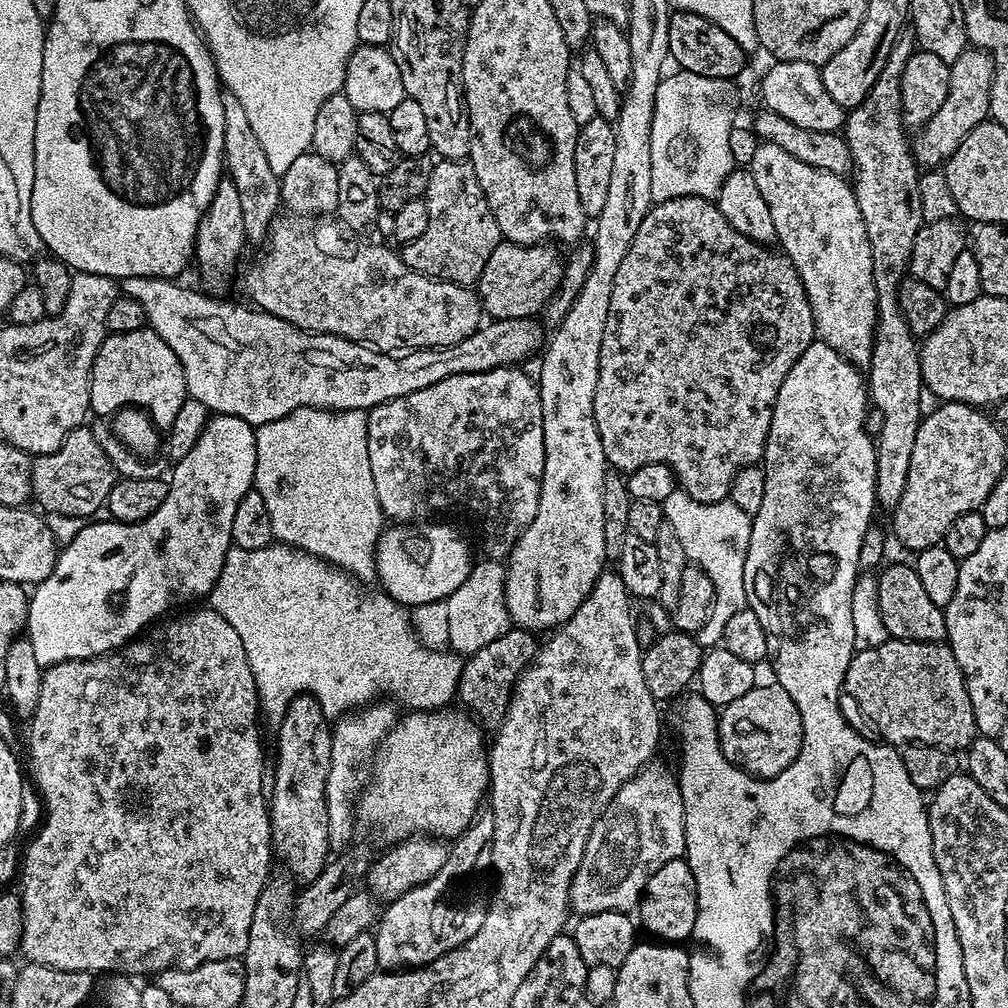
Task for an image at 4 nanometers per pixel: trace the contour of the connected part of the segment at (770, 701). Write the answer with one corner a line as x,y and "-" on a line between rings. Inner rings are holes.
775,682
761,683
750,690
750,694
742,694
742,698
730,702
719,713
720,730
718,733
718,746
722,754
734,766
744,769
750,775
761,780
773,780
782,770
786,770
795,762
804,744
804,726
802,714
798,714
798,706
782,685

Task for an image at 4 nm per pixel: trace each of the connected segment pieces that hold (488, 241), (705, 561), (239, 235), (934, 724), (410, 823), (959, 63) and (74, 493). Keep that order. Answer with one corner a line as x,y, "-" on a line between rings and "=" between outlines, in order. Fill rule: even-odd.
437,159
432,165
426,203
430,214
426,234
403,245
404,264
410,271
420,272
423,276
448,280
451,284
475,285
482,270
486,270
486,262
490,262
490,254
494,254
502,242
502,237
471,163
=
678,490
670,494
662,505
664,518
674,528
689,562
697,564
714,586
716,599
712,601
710,618
702,626
702,630
694,633
696,640
704,650
715,648
724,639
726,622
738,610
745,608
748,602
746,594
746,550
750,546
750,530
752,517
747,516
729,498
713,504
698,502
690,493
=
221,178
214,190
210,206
204,211
200,226
196,231
195,263
200,263
200,280
203,291
209,296
224,298
232,288
232,279
236,276
236,267
240,264
240,255
248,240
246,226
242,226
242,205
238,202
238,188
231,178
=
889,638
882,644
861,647
846,670
844,688
893,746
933,744
967,750
978,735
964,675
947,643
=
412,710
409,711
409,716
405,718
397,719
396,724
393,726
387,734
384,735
384,739
380,741
380,744
377,745
374,751
374,755
371,757
370,764
372,762
372,785
369,786
368,789
363,790
362,795
359,797
358,800
358,820
365,824
366,827
372,828
372,832
376,836
381,836
384,840
390,840
388,842
401,842
404,840
409,839
413,834
419,834
421,837
424,838
443,838
445,841
452,842
455,841
462,833
464,833
468,827
472,825
473,820
476,819
478,813
481,811
480,803
485,803
486,800
486,793
489,791
490,788
490,756
489,753
486,751
486,744
484,748
484,736
480,731
482,731
481,725
477,723
475,719
467,711
459,710
460,712
448,712
450,710
=
971,46
964,49
964,53
951,64
950,90
946,94
946,102
942,102
938,114
930,118
923,129
924,144
918,148
918,156
923,167
936,170
941,167
958,150
962,138
974,130
974,126
985,123
990,113
990,90
992,89
993,62
989,53
=
81,426
64,439
58,450
54,450
49,456
33,459
31,499
37,500
45,508
45,513
92,518
99,508
101,511
105,507
110,490
117,479
114,466
106,458
106,454
102,454
102,446
94,442
91,427

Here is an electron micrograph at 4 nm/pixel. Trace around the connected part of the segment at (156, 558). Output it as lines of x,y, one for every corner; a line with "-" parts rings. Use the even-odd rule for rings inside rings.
217,412
209,415
202,434
198,442
175,465
176,469
172,472
172,480
168,484
166,502
150,514
141,524
118,524
111,518
104,518
101,524
88,522
84,529
69,542
68,545
59,549
56,565
49,576
38,586
38,590
31,593
28,601
28,622
26,625
26,639
34,646
34,655
38,662
45,666
61,664
67,660
91,660
94,656
107,656
108,653
117,651
129,643
144,626
151,620
159,618
163,612
171,610
175,604
184,604
187,600
196,600
199,596
207,597
211,593
212,587
218,582
218,574
222,574
224,559
229,550
234,545
232,542
232,527
234,526
234,513
238,511
238,502
246,498
246,494
253,491
256,483
256,463
258,462
258,446
256,445
256,428
250,422
242,418
234,418
230,414

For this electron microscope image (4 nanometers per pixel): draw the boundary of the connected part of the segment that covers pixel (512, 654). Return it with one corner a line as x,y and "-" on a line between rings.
513,627
464,660
458,700
465,704
461,705
481,725
496,726
503,720
504,712
508,709
508,700
512,697
512,690
516,686
516,680
536,657
538,643
536,644
532,636
535,635
531,631

